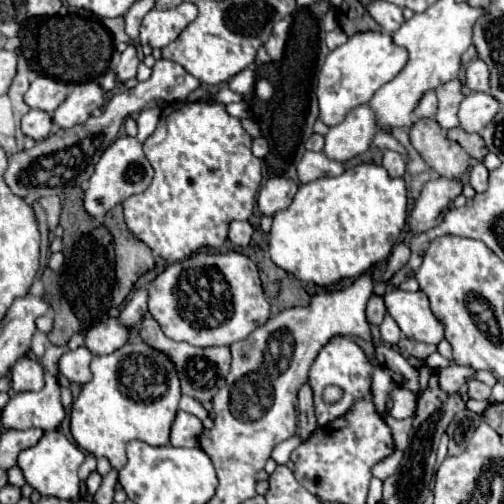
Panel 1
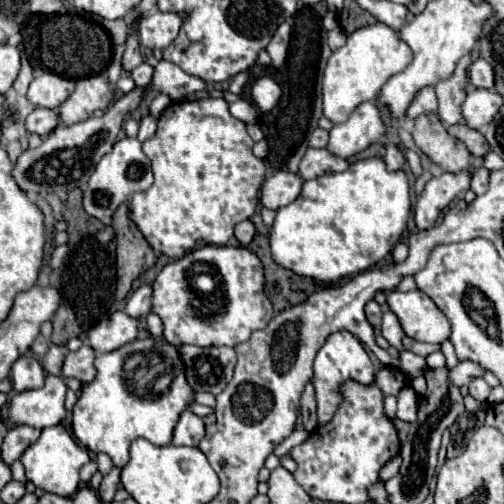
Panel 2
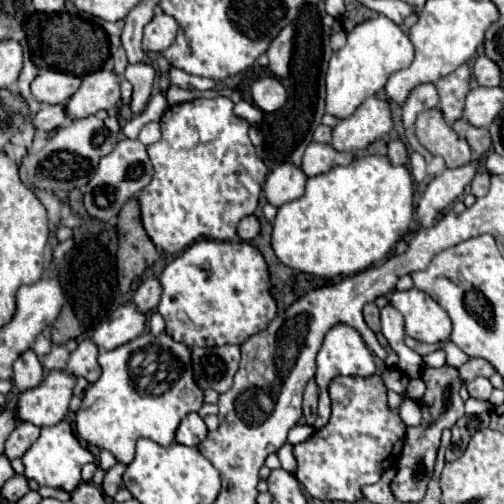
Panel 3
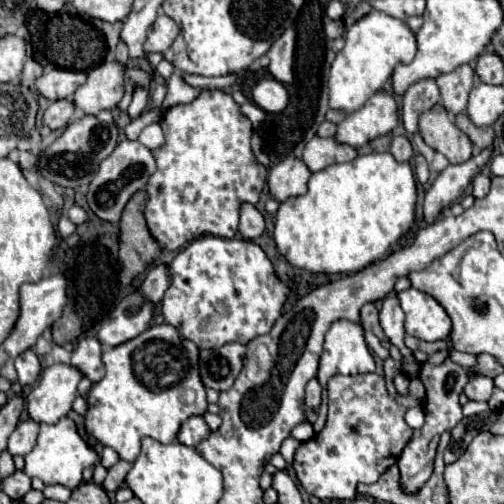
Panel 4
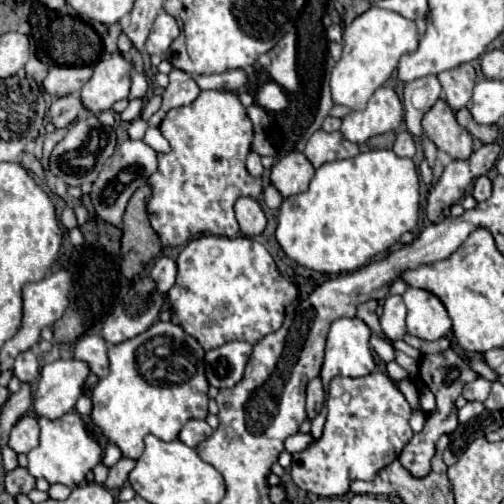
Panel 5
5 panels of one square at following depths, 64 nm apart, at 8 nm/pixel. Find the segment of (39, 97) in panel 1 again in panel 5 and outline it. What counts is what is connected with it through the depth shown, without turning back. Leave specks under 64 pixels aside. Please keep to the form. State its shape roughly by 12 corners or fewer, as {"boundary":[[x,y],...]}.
{"boundary":[[50,64],[42,82],[50,96],[78,94],[90,66]]}

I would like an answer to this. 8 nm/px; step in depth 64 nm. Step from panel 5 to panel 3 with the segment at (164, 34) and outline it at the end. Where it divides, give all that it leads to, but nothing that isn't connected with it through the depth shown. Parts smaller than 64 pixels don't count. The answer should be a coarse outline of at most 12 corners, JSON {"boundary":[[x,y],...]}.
{"boundary":[[156,10],[144,26],[142,46],[164,52],[176,38],[178,22]]}

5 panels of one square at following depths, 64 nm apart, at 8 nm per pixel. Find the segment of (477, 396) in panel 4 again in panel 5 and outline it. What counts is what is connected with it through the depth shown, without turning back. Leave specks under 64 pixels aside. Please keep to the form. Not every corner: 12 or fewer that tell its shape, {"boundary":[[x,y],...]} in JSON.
{"boundary":[[478,376],[464,386],[466,400],[484,402],[492,382]]}

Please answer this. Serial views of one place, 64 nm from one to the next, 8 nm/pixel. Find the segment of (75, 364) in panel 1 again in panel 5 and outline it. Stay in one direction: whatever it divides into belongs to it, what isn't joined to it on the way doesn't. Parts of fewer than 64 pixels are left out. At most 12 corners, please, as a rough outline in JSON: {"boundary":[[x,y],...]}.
{"boundary":[[82,336],[74,358],[98,378],[108,376],[108,348],[100,336]]}

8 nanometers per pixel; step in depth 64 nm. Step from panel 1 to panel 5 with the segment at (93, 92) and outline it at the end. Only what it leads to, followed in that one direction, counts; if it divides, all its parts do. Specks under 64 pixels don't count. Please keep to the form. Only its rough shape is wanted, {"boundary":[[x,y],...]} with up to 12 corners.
{"boundary":[[122,54],[100,60],[80,90],[86,110],[128,98],[132,64]]}

